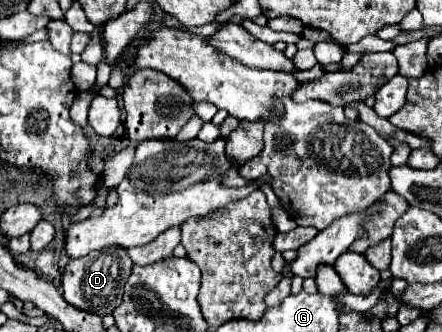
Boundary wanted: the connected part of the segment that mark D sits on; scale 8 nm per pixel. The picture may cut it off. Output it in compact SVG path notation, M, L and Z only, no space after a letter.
M110 246L112 252L90 252L84 258L72 258L64 266L64 276L62 276L62 292L64 300L70 302L72 306L106 316L112 314L116 306L122 304L122 294L124 294L124 282L132 274L134 262L130 260L126 248L122 246Z

